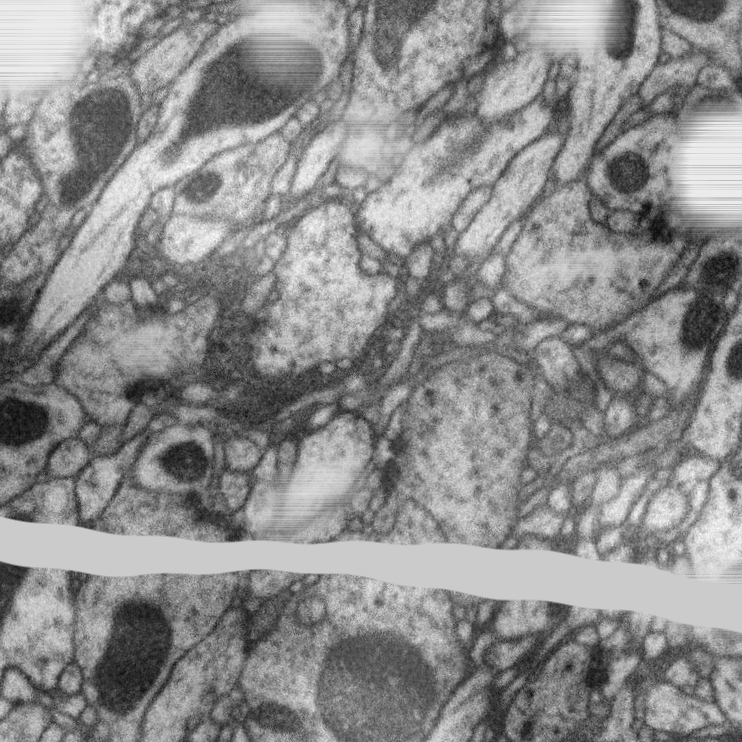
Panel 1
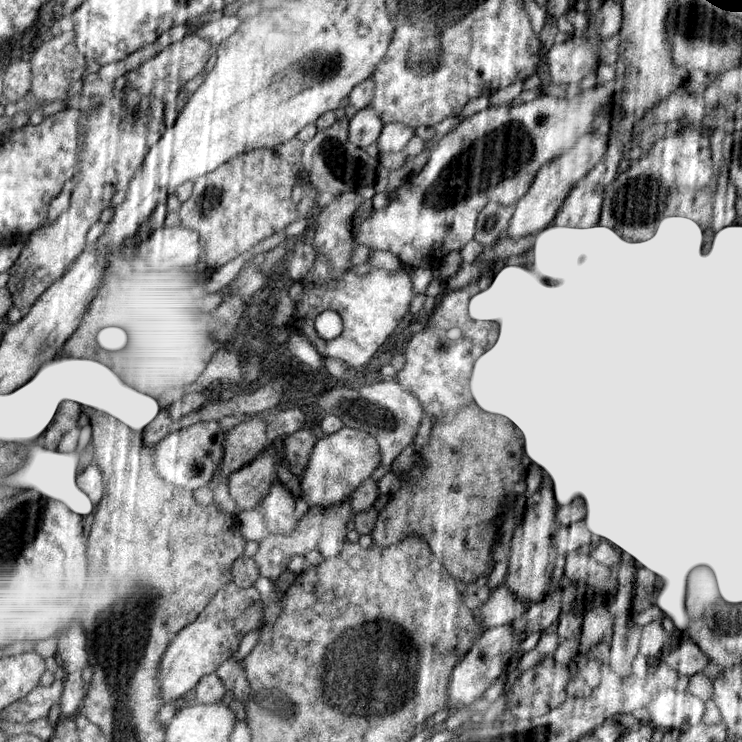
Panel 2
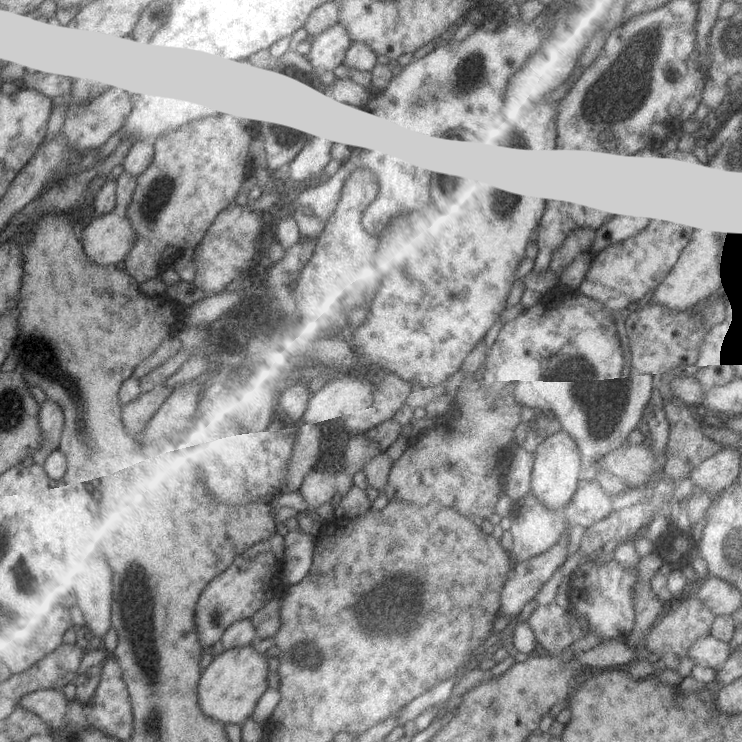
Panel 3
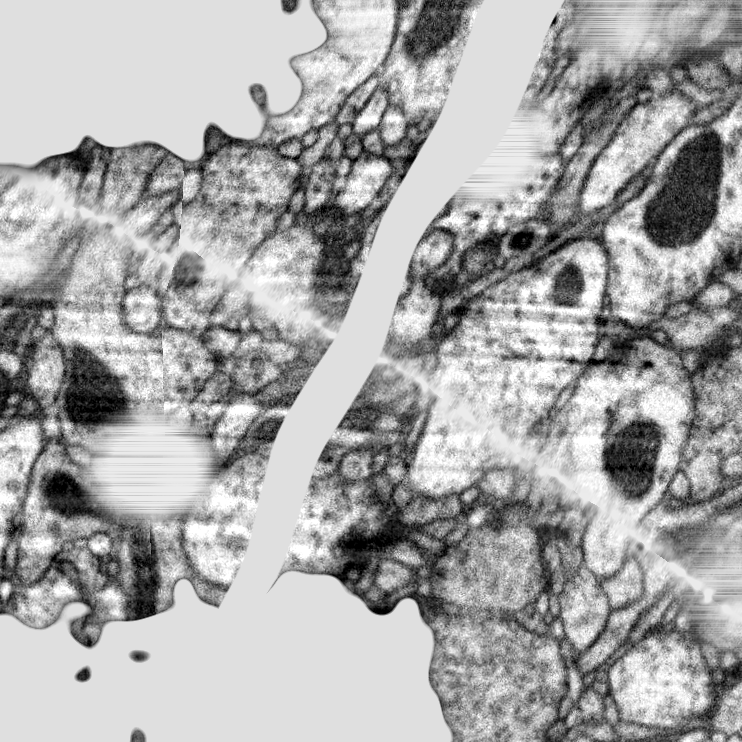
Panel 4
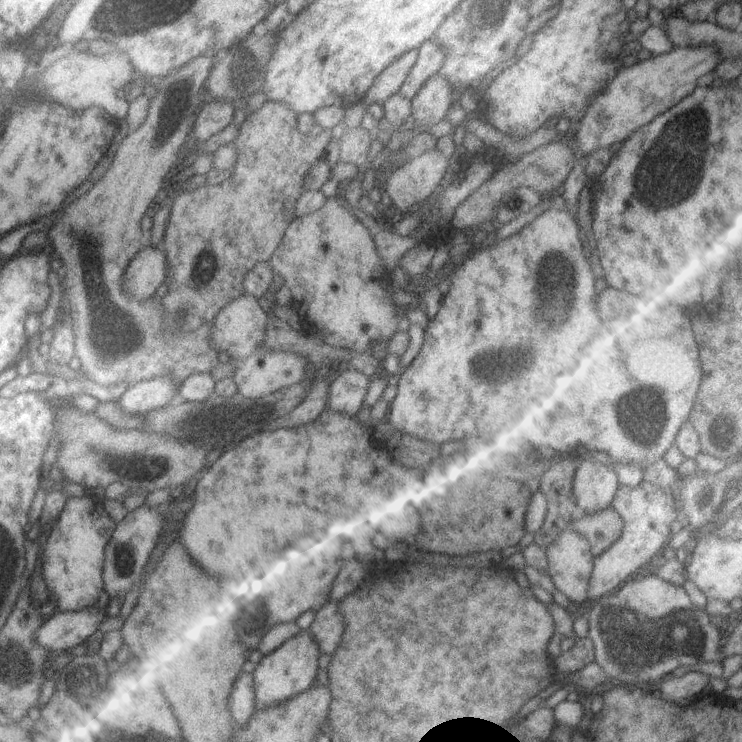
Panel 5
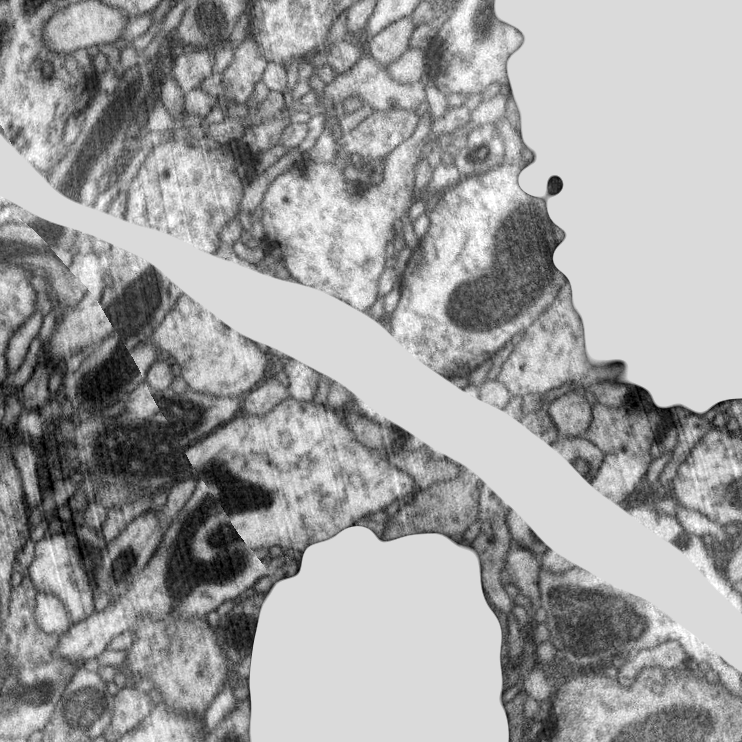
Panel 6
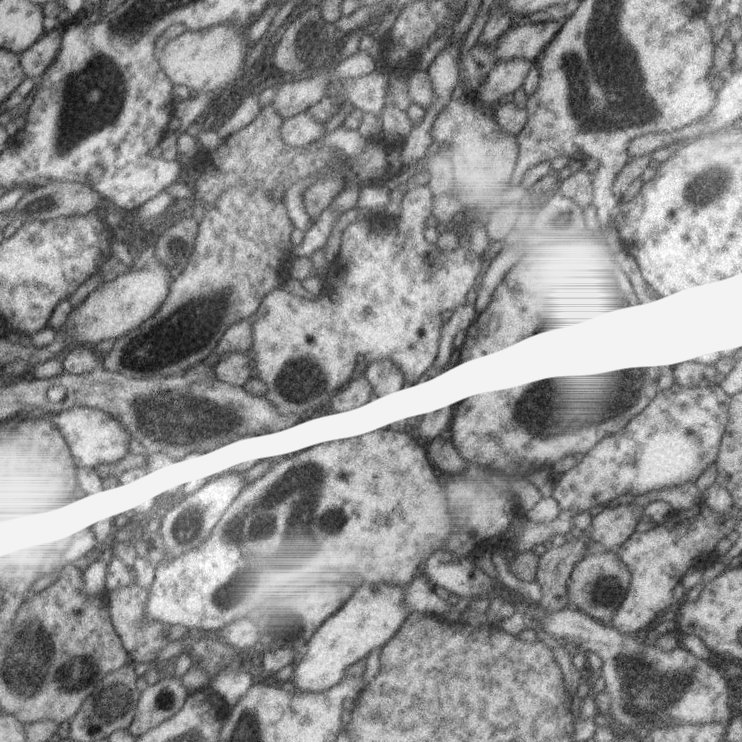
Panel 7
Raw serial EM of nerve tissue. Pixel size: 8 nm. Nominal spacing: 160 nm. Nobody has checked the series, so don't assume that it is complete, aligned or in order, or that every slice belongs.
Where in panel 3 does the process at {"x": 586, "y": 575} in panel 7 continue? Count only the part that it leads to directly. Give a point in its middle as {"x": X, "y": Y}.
{"x": 591, "y": 503}

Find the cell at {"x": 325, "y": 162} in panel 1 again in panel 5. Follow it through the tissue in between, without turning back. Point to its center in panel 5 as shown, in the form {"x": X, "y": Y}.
{"x": 431, "y": 59}

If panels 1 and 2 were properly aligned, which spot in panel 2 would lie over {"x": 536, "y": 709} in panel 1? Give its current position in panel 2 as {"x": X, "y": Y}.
{"x": 528, "y": 688}

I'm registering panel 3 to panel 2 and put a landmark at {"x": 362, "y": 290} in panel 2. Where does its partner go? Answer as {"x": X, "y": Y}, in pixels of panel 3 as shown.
{"x": 320, "y": 257}

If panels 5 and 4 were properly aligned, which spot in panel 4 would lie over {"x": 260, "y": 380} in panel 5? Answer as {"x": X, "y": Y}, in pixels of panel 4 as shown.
{"x": 241, "y": 405}

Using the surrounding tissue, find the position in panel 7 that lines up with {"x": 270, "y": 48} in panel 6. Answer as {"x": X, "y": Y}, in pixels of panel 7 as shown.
{"x": 366, "y": 84}

